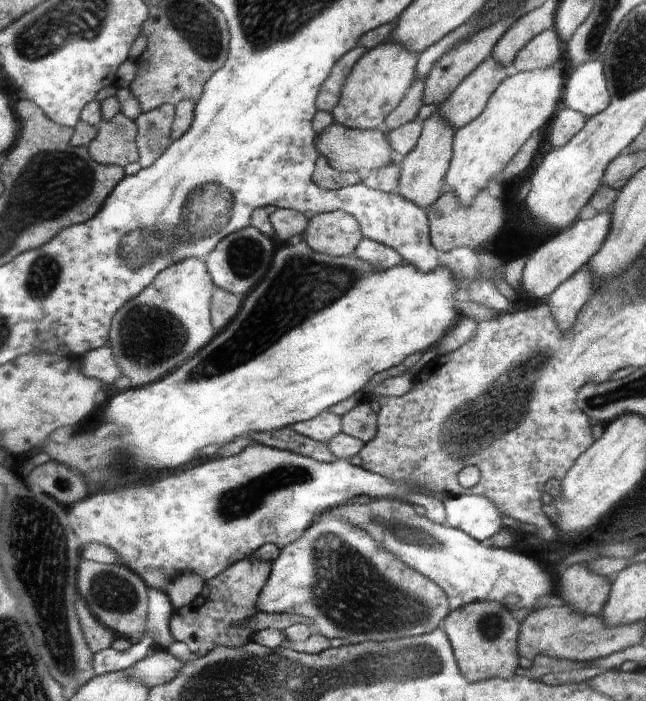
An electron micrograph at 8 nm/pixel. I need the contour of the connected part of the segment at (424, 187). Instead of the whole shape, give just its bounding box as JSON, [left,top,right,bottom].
[397,108,456,209]

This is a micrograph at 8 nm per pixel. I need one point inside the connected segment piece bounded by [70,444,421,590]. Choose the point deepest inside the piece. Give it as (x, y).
(203, 520)

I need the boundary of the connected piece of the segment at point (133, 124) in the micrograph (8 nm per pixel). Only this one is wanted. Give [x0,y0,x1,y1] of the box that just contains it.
[91,111,142,167]

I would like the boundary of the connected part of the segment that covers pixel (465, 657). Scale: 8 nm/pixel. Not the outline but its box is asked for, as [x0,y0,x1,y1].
[442,601,518,680]

